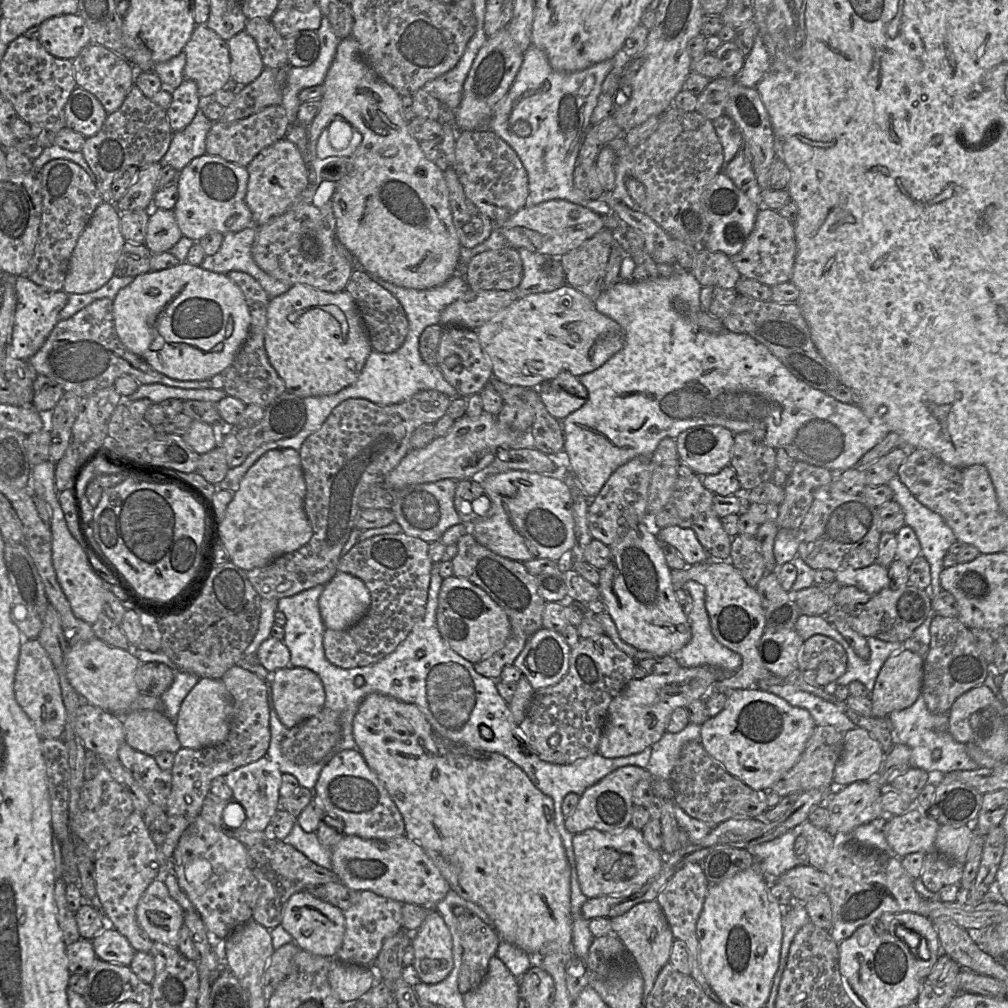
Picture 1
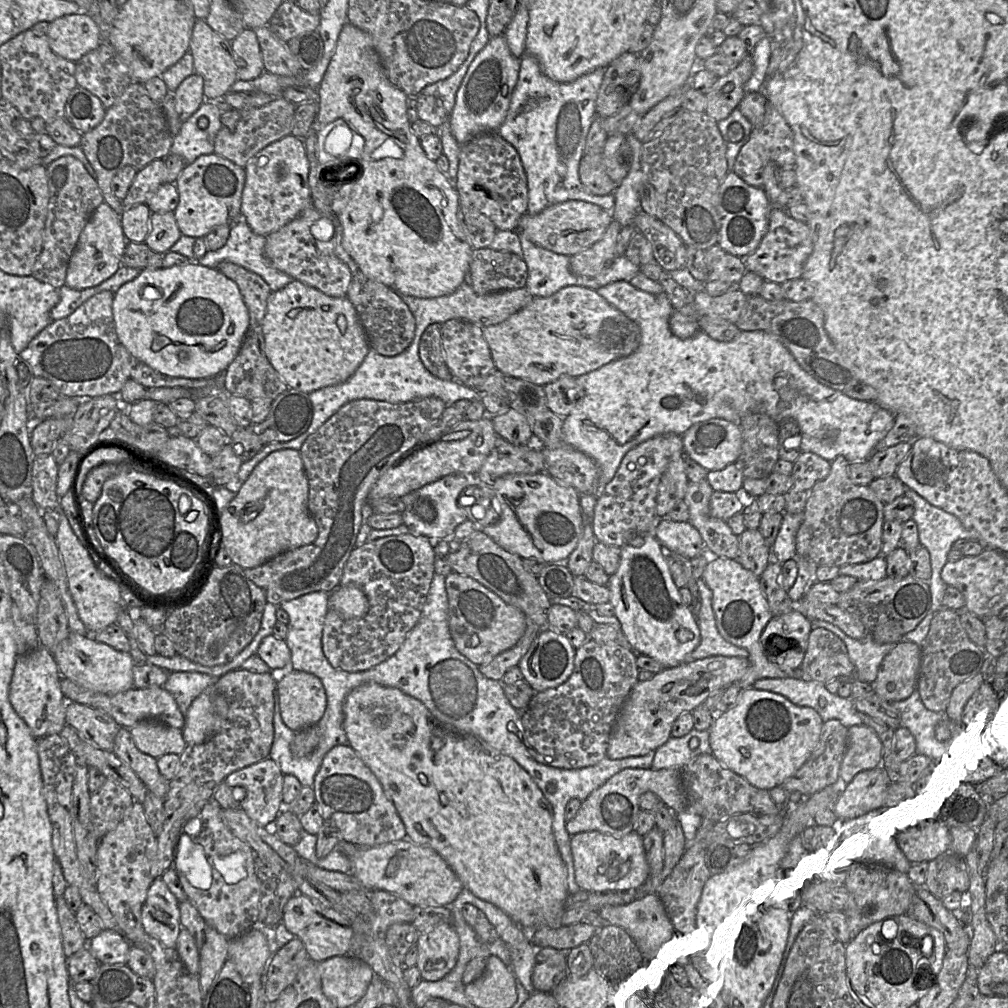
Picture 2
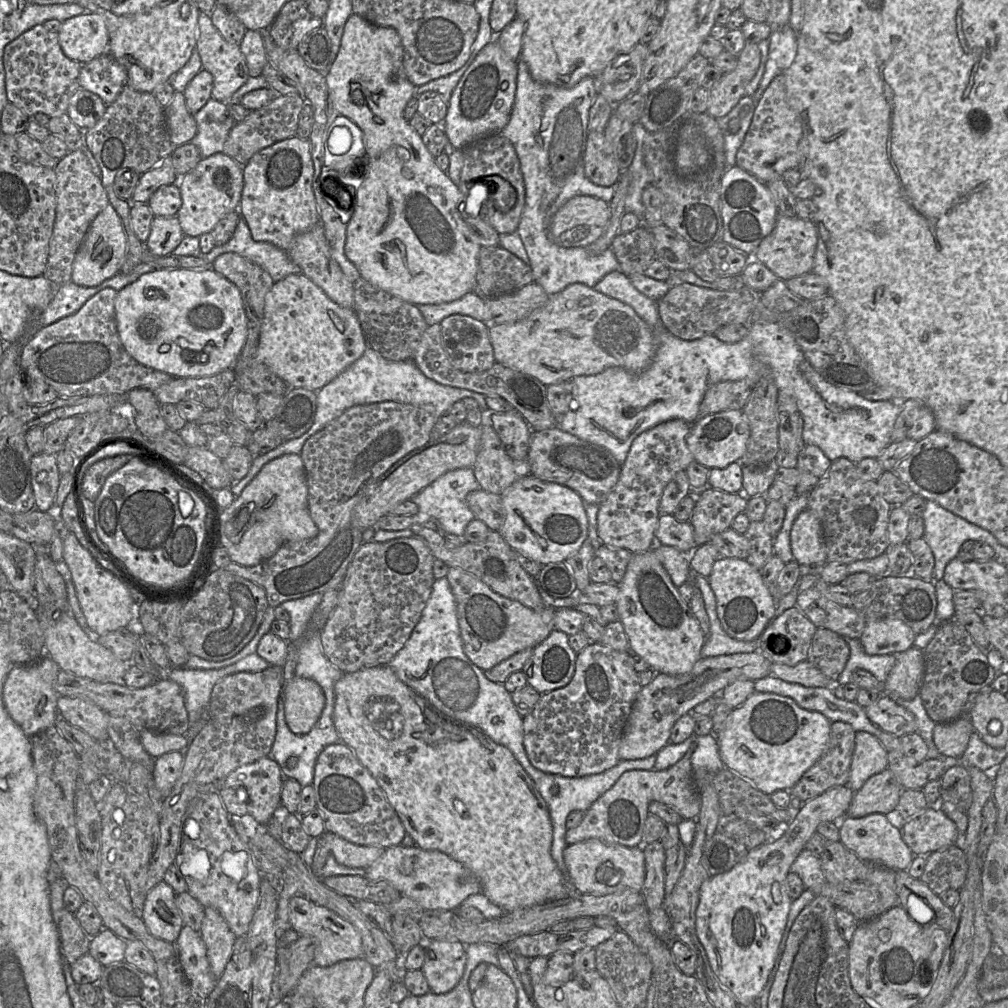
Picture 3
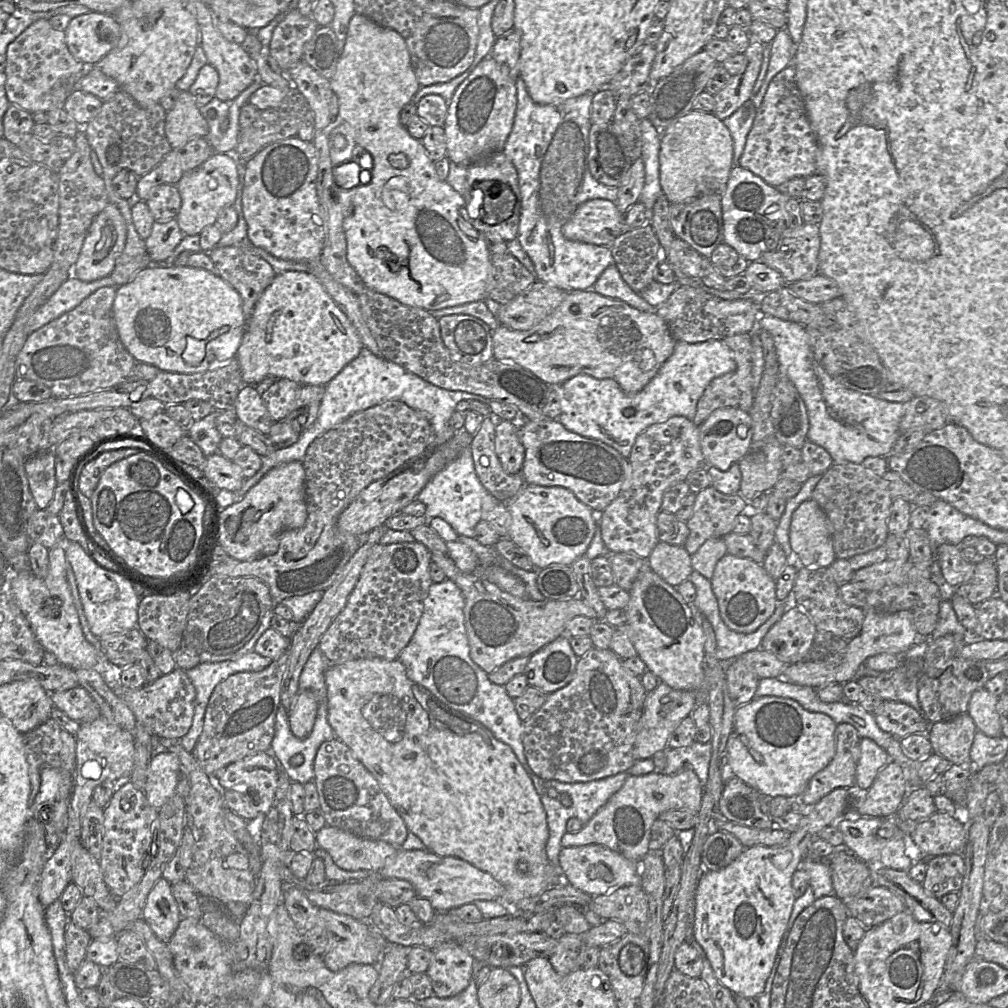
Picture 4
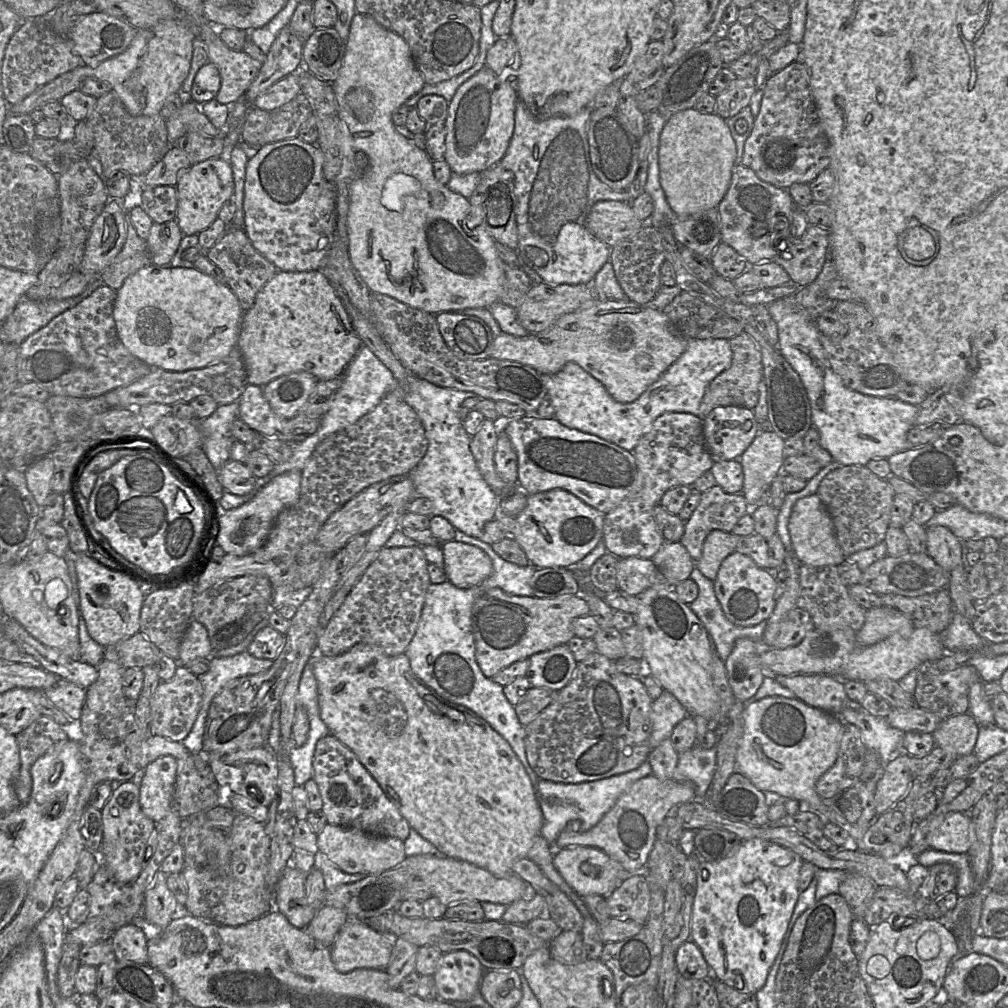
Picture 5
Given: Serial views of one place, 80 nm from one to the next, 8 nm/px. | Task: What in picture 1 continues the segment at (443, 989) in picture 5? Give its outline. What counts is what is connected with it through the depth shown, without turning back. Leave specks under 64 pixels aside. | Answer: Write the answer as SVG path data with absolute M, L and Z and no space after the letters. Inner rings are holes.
M436 909L428 914L420 928L412 934L410 945L414 949L412 966L418 973L421 982L437 984L444 980L453 969L452 936L443 917Z

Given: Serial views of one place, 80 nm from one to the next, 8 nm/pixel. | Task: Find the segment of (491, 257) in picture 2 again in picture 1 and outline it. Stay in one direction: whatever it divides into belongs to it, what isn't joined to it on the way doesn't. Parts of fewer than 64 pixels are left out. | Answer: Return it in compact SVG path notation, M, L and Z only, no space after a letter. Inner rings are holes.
M503 247L474 255L468 262L465 280L472 290L513 290L523 276L518 250Z

